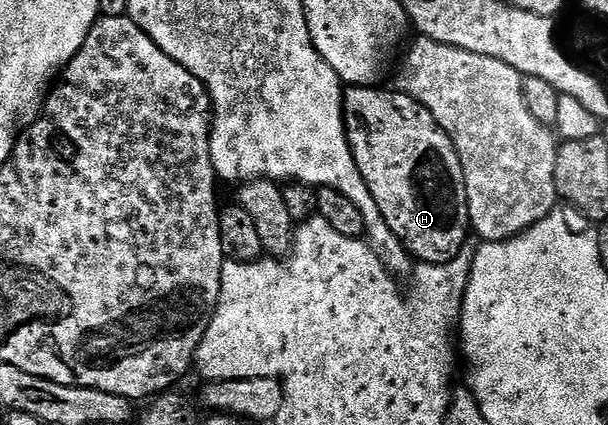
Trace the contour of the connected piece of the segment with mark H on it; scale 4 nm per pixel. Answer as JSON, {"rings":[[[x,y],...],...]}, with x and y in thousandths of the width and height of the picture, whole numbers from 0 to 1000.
{"rings":[[[576,202],[566,216],[567,320],[574,334],[577,360],[584,369],[584,388],[590,398],[610,464],[617,464],[617,482],[623,482],[623,501],[630,511],[630,520],[637,520],[643,548],[650,548],[650,558],[656,558],[656,567],[666,579],[674,602],[692,619],[738,619],[755,593],[766,588],[765,560],[773,560],[775,553],[768,454],[765,452],[765,428],[762,426],[762,388],[755,379],[755,360],[748,360],[748,341],[742,332],[742,322],[735,322],[735,313],[719,292],[715,275],[709,275],[709,266],[696,247],[689,247],[689,238],[683,238],[676,226],[664,224],[663,216],[651,209],[641,209],[641,214],[627,212],[625,202]]]}

